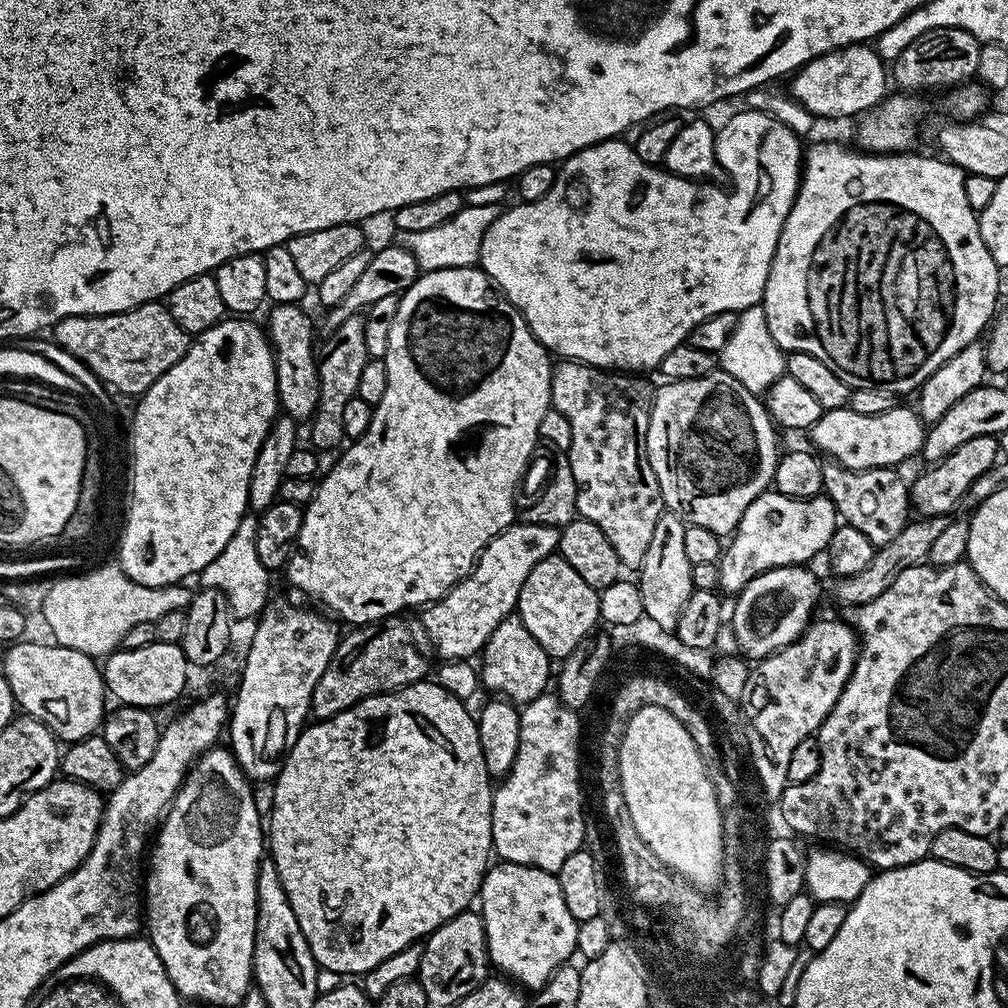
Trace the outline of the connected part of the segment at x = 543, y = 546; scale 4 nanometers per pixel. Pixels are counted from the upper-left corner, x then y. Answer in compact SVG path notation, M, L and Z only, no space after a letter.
M513 522L505 532L500 532L488 541L480 551L476 565L464 580L460 580L441 599L427 605L424 612L424 628L428 631L427 643L436 647L444 660L466 660L483 649L490 634L502 622L502 618L513 615L522 590L522 582L542 558L553 555L560 546L560 529Z

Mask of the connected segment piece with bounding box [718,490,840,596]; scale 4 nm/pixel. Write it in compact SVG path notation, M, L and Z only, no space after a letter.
M763 492L743 512L739 526L723 549L719 563L719 589L732 596L766 569L802 566L812 556L827 549L830 538L840 522L839 513L826 495L812 499L794 499L781 492Z

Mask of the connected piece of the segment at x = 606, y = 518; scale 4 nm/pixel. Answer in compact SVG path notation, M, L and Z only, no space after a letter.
M561 359L552 369L552 398L551 407L557 408L562 414L566 414L566 419L570 421L570 450L566 453L570 462L570 470L574 470L574 482L578 490L578 502L576 511L583 519L594 522L602 534L606 534L606 539L610 541L610 546L614 546L614 554L618 554L621 565L625 569L639 570L642 562L646 558L646 550L650 547L650 537L654 535L654 526L658 526L660 513L665 511L664 500L660 497L660 487L658 478L654 474L654 466L650 466L650 458L646 450L646 434L648 433L648 423L652 413L652 398L654 395L653 385L648 385L643 380L643 375L629 374L624 370L609 370L607 368L595 368L592 364L582 364L579 360Z

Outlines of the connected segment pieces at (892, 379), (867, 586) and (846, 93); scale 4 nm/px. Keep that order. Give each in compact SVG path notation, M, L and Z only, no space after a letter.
M816 144L809 152L807 149L802 160L800 189L796 191L792 209L780 231L764 287L762 303L766 326L770 326L770 338L774 338L781 352L814 354L814 358L818 358L818 362L826 362L826 366L830 366L830 370L834 370L834 374L838 374L838 378L842 378L849 389L877 388L897 394L915 393L926 382L926 378L938 370L938 366L954 358L958 350L981 339L998 311L996 299L1000 296L1002 269L994 262L994 258L990 258L990 250L986 250L986 242L982 242L978 213L972 209L970 202L966 202L966 173L963 168L939 155L865 154L860 150L855 151L851 152L840 144Z
M947 515L924 516L917 519L913 519L906 525L902 534L898 534L898 538L894 538L894 542L886 542L886 546L877 548L874 558L870 558L870 566L866 566L866 570L862 570L862 574L842 576L835 581L837 583L836 600L840 606L874 602L874 598L878 598L878 594L890 590L894 578L898 578L898 574L902 574L902 570L910 570L928 560L931 546L937 541L937 537L941 536L942 530L945 530L950 520Z
M867 43L848 44L845 48L835 48L832 52L807 60L796 69L791 80L792 99L797 100L813 118L829 116L832 120L840 120L843 116L859 117L877 107L890 92L889 69L875 47Z

